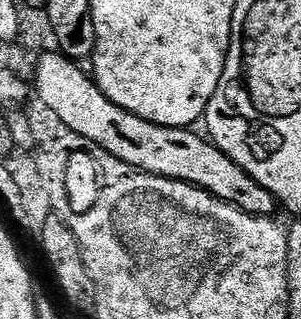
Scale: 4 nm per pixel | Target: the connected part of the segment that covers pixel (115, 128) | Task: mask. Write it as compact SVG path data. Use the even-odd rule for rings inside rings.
M56 50L42 55L36 68L35 95L37 92L41 102L68 127L65 129L69 133L102 146L102 150L114 154L114 158L126 162L126 166L146 174L192 184L251 216L271 217L274 214L272 212L278 208L276 197L260 183L254 182L211 139L203 135L200 137L196 130L158 126L123 112L117 104L110 102L110 98L106 98L106 94L102 94L100 87L86 72L84 74L79 63Z

